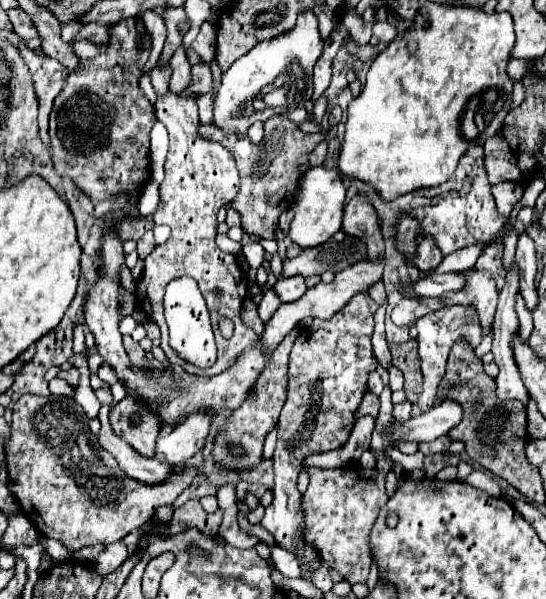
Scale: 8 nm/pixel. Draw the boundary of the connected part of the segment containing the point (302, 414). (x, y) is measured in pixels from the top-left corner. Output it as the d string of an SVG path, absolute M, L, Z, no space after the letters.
M367 292L355 294L347 302L347 306L341 308L333 318L315 318L311 326L303 328L289 356L287 400L277 422L279 438L273 452L275 498L271 506L265 508L261 526L273 534L277 546L285 548L303 562L301 578L307 582L313 582L313 574L317 566L321 566L321 558L317 556L317 548L307 544L303 538L303 496L297 490L297 476L301 472L301 462L305 456L313 452L323 452L323 448L325 452L339 448L349 438L349 432L355 424L353 412L359 408L361 398L367 392L367 374L375 370L371 350L375 310L377 304Z

